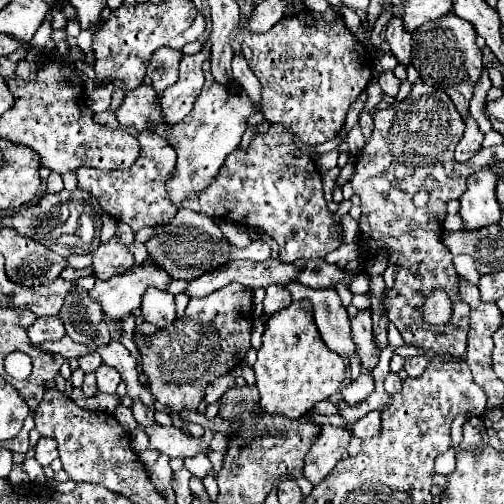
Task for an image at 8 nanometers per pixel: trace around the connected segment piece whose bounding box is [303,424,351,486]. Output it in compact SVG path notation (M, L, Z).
M325 424L321 428L319 438L313 442L311 450L305 456L303 476L313 486L317 486L337 466L337 462L347 456L345 446L349 444L349 440L351 440L349 432L345 432L339 426Z

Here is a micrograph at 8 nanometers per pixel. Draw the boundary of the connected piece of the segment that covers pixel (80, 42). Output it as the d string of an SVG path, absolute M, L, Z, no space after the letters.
M89 28L87 30L80 31L77 40L77 46L84 52L86 55L84 61L89 65L92 65L94 62L94 54L92 48L92 36L94 33L94 28Z

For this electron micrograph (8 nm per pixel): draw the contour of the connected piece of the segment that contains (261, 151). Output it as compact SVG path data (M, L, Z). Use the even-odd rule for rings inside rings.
M271 124L265 134L253 136L253 140L247 144L247 148L237 148L235 152L231 152L231 154L225 158L225 164L221 166L221 170L219 170L219 174L215 176L215 180L209 184L209 188L205 188L205 190L199 192L199 194L187 196L187 198L181 202L181 208L189 208L189 210L195 210L195 212L203 212L203 214L207 214L207 216L211 216L211 218L225 218L225 216L227 216L227 218L229 218L231 222L235 222L235 224L243 224L243 226L249 224L249 228L263 230L265 234L269 234L269 236L279 244L279 260L281 260L281 262L291 262L291 260L297 260L297 258L323 258L325 254L329 254L331 250L335 250L339 244L343 244L343 242L341 242L341 226L335 224L333 216L331 216L329 210L327 210L327 202L323 200L323 186L321 186L321 176L319 176L317 164L315 164L307 154L297 156L297 152L299 152L299 144L297 144L297 142L299 142L299 138L297 138L289 128L285 128L283 124Z

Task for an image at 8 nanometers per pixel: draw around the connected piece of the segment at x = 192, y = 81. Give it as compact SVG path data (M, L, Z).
M205 48L205 52L195 56L183 56L179 66L179 80L157 98L165 124L177 124L189 114L189 108L193 106L197 92L201 92L203 88L201 64L207 58L209 58L209 48Z

